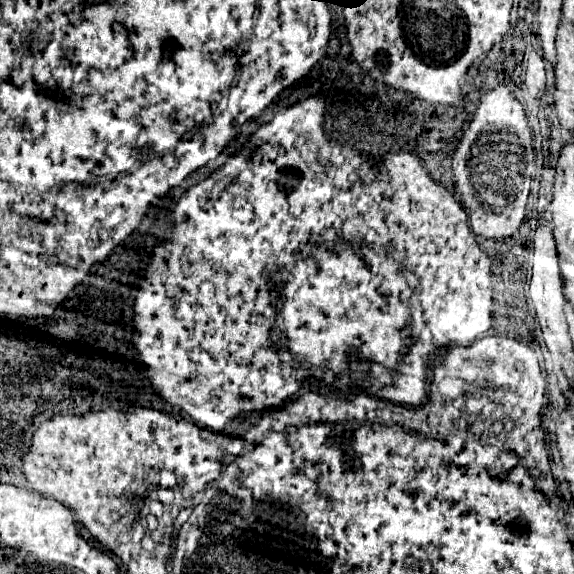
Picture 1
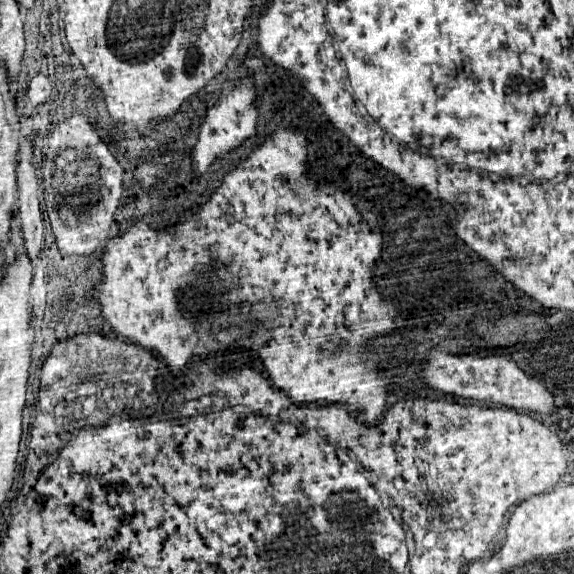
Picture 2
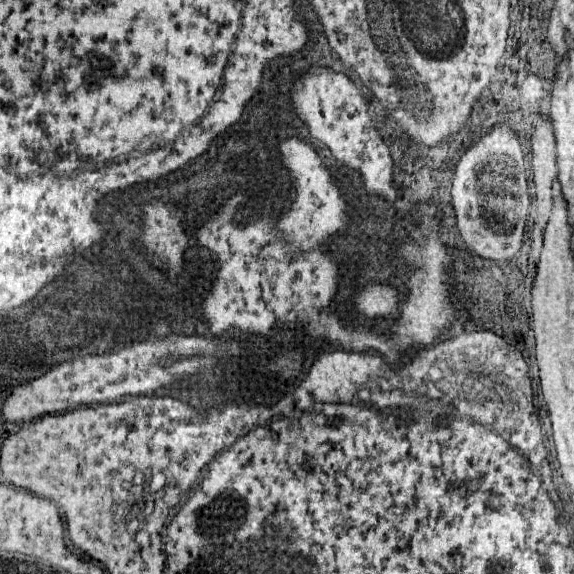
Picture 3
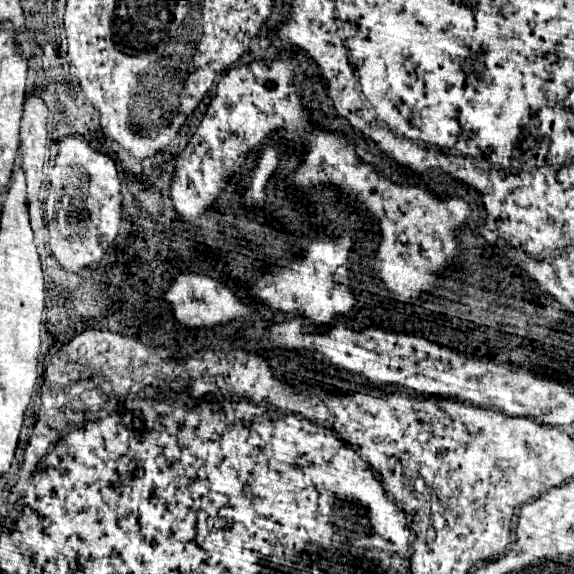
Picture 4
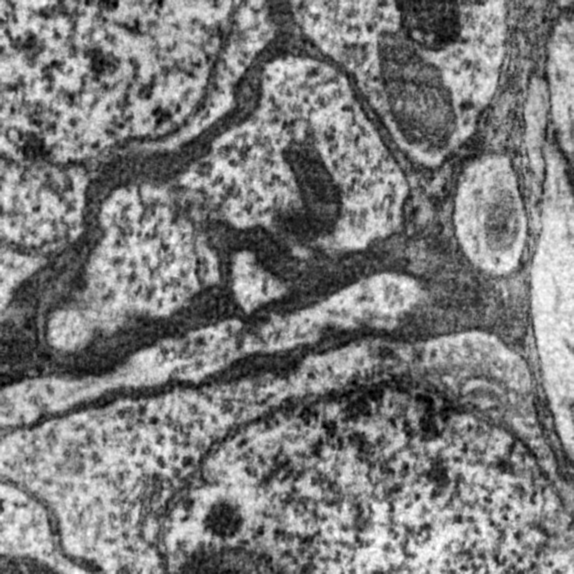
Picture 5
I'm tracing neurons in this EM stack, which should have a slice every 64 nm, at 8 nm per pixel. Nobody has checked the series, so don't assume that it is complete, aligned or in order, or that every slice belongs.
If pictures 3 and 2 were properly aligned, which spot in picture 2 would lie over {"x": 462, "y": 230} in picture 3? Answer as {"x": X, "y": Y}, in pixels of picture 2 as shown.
{"x": 111, "y": 230}

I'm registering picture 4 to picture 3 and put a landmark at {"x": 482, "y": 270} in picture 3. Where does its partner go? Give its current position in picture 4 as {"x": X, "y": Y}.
{"x": 91, "y": 270}

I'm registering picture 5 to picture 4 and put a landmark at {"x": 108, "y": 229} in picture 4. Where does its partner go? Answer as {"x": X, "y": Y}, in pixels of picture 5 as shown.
{"x": 465, "y": 229}

